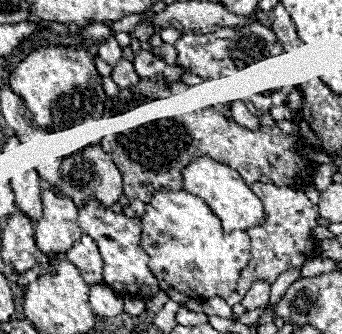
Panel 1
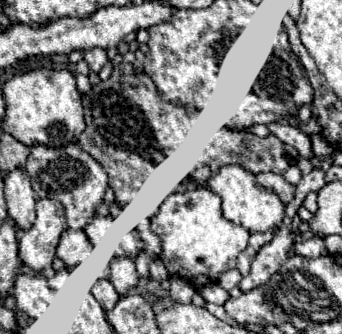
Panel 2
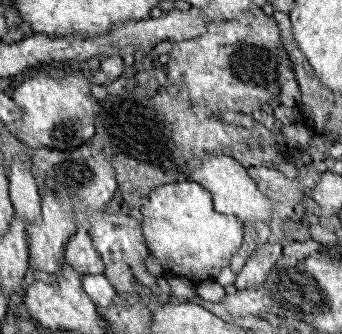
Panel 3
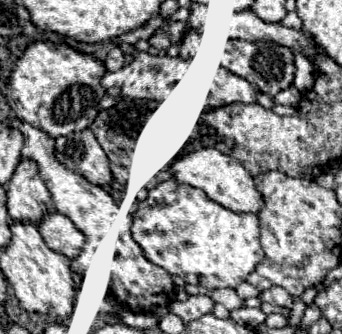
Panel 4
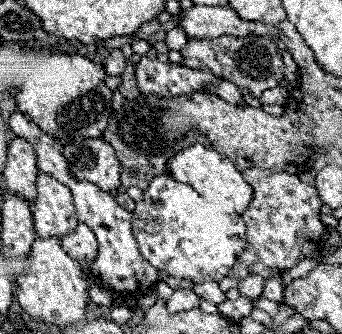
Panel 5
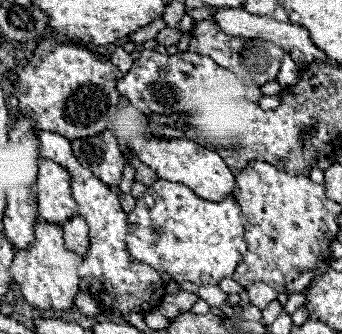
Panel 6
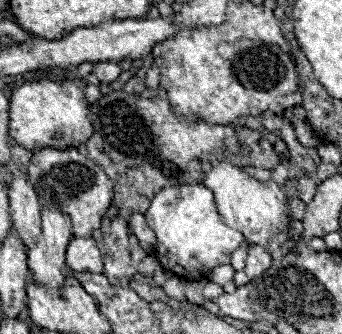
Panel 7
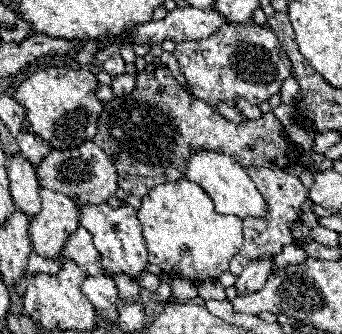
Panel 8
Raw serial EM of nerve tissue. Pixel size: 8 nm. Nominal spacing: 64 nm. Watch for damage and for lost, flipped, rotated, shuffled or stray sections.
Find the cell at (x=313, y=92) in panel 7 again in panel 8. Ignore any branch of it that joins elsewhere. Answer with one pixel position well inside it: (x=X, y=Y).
(x=322, y=108)

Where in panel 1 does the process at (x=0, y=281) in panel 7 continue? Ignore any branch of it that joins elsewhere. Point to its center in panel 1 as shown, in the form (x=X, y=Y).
(x=19, y=250)

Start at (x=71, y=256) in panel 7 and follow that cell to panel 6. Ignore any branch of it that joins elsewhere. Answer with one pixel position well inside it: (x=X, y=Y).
(x=76, y=235)

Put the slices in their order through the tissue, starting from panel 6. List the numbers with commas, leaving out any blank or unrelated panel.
6, 4, 5, 1, 8, 3, 2, 7

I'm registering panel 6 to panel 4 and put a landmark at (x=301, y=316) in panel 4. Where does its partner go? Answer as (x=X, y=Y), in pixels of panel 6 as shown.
(x=279, y=309)

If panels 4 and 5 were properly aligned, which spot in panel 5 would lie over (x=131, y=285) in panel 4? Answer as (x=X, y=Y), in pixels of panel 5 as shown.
(x=118, y=281)

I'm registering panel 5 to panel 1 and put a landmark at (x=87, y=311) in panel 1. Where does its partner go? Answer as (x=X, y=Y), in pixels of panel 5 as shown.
(x=84, y=303)

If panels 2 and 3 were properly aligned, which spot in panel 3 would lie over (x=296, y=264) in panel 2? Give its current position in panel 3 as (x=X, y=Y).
(x=291, y=260)

